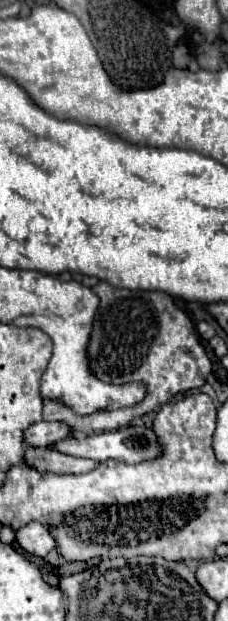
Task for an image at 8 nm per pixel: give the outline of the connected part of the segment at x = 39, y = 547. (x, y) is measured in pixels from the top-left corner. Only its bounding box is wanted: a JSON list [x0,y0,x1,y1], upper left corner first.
[17,523,55,557]

